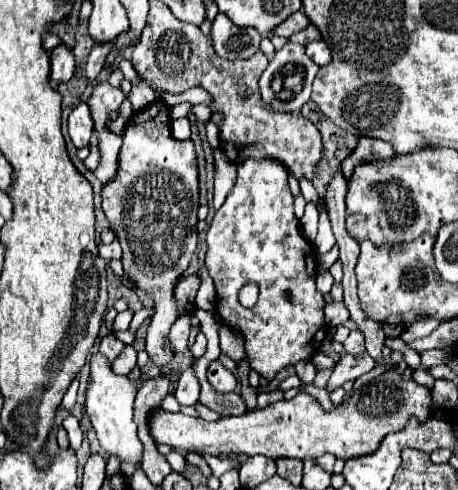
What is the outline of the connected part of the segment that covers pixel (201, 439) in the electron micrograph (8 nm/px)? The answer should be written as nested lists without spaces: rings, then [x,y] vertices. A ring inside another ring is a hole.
[[[386,370],[384,374],[376,376],[372,382],[364,384],[360,390],[356,390],[356,394],[352,396],[352,400],[348,402],[348,406],[336,406],[330,412],[326,412],[316,398],[312,398],[310,394],[296,394],[292,400],[280,400],[274,402],[266,408],[254,408],[242,416],[222,416],[220,420],[214,422],[206,422],[202,418],[194,418],[194,416],[186,416],[182,412],[172,414],[166,412],[162,408],[158,408],[154,414],[150,414],[150,434],[154,438],[156,444],[168,444],[174,450],[180,452],[208,452],[212,456],[230,456],[230,454],[244,454],[244,456],[256,456],[256,454],[264,454],[268,458],[300,458],[304,460],[306,456],[310,456],[312,460],[320,458],[322,454],[330,452],[336,458],[348,460],[348,458],[356,458],[356,456],[364,456],[364,454],[372,454],[378,444],[382,442],[382,438],[388,432],[396,432],[402,430],[408,422],[410,416],[418,416],[420,420],[426,420],[432,412],[432,392],[430,388],[414,382],[414,380],[404,380],[400,370]]]

